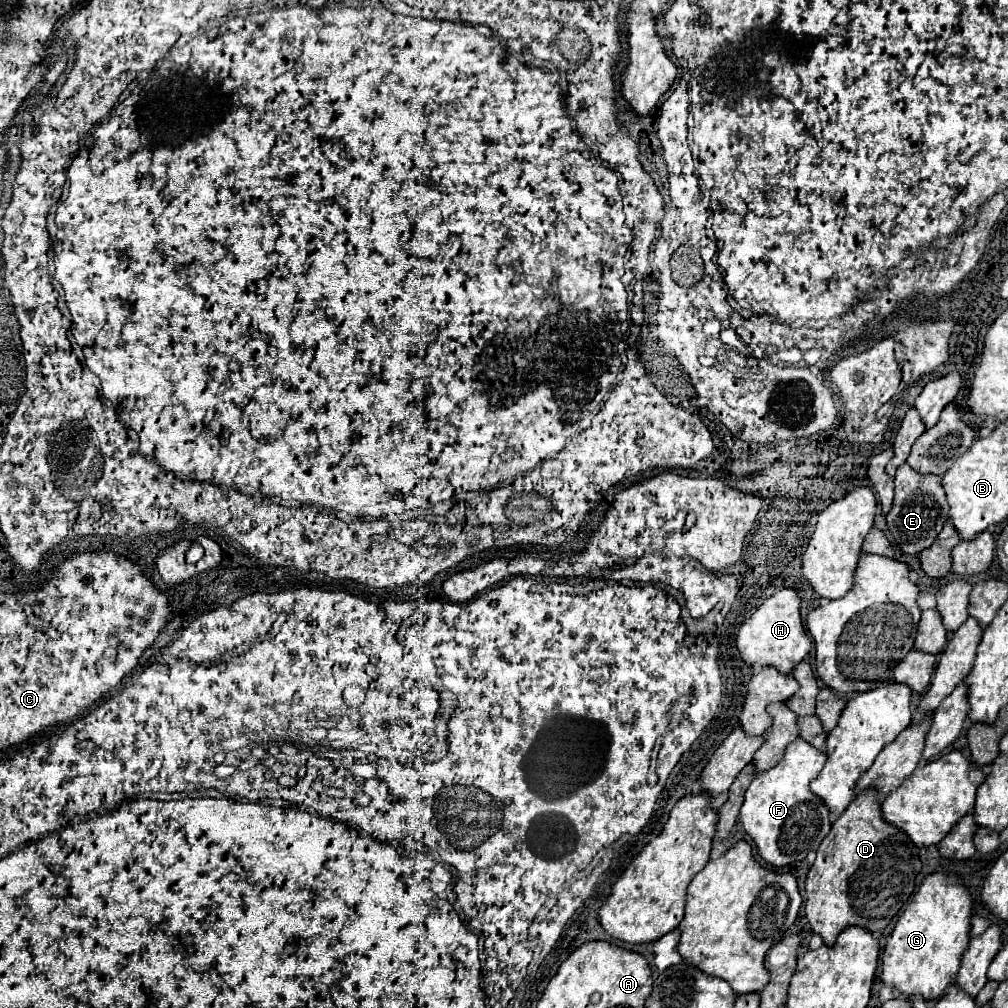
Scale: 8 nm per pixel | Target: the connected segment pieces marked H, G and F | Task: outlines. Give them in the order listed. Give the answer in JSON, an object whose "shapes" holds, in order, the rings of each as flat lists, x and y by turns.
{"shapes":[[[780,589,768,597,750,619,742,623,736,635,736,649,746,665,772,665,780,673,788,675,810,653,812,639,804,631,800,619,800,595,796,589]],[[932,873,924,879,920,889,916,891,914,899,906,907,906,911,896,921,896,927,892,935,888,937,884,951,882,951,882,973,880,981,884,985,890,985,892,989,898,989,902,995,914,999,922,997,926,1001,940,999,948,985,954,983,954,977,960,969,962,953,968,949,970,943,970,917,972,917,972,897,968,889,960,883,956,875,946,873]],[[796,739,786,747,786,753,782,755,782,759,776,767,756,775,754,781,750,783,750,787,746,791,746,799,740,807,738,823,742,825,742,831,746,833,746,837,750,837,750,841,756,845,756,851,764,863,768,863,772,867,792,867,792,865,804,861,810,851,816,851,818,845,822,843,822,839,830,833,830,819,828,819,830,811,810,791,810,781,820,773,824,763,826,763,824,753,814,749,804,739]]]}

